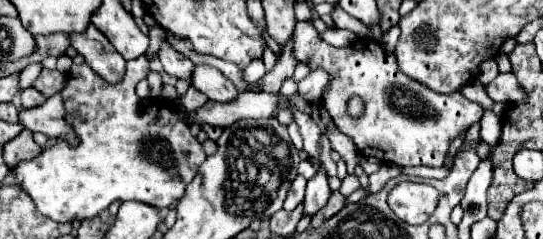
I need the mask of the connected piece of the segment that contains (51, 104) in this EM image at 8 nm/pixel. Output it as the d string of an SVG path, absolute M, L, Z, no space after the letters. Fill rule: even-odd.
M60 92L50 96L38 108L20 110L18 118L20 118L20 124L32 132L42 132L50 138L66 138L70 144L76 142L72 130L64 122L64 104L62 104Z

